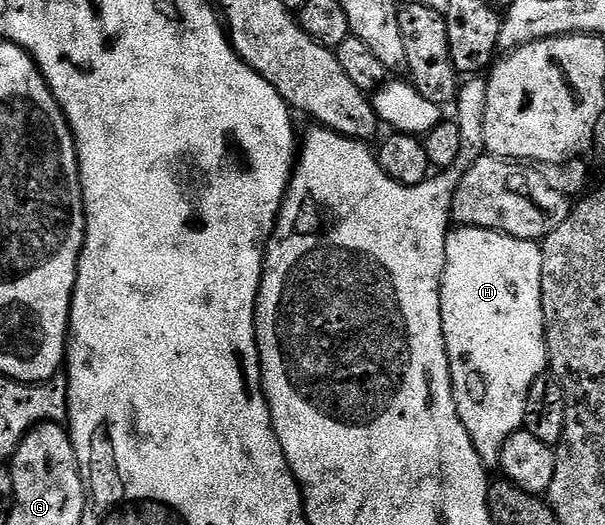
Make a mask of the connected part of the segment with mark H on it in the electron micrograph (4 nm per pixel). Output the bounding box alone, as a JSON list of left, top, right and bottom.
[441,227,548,465]

